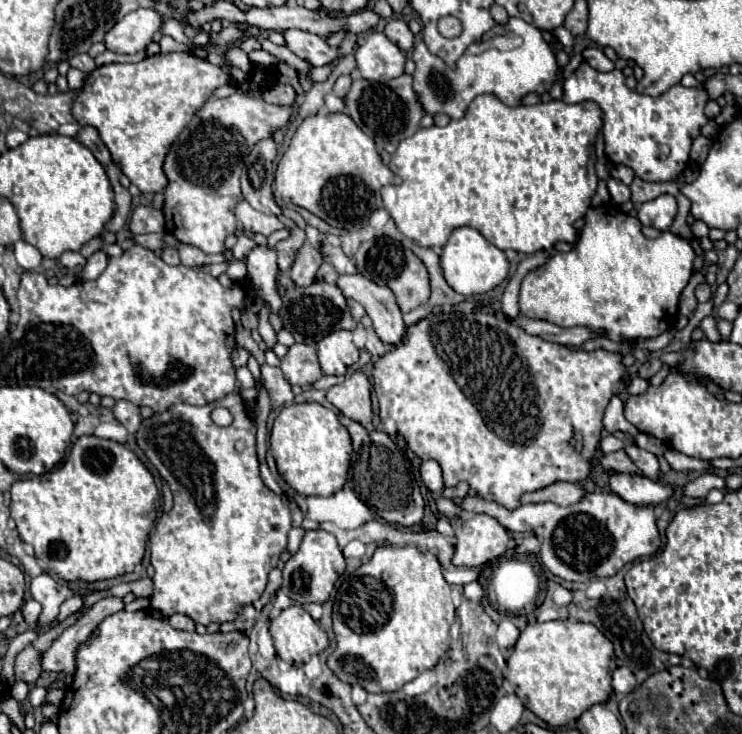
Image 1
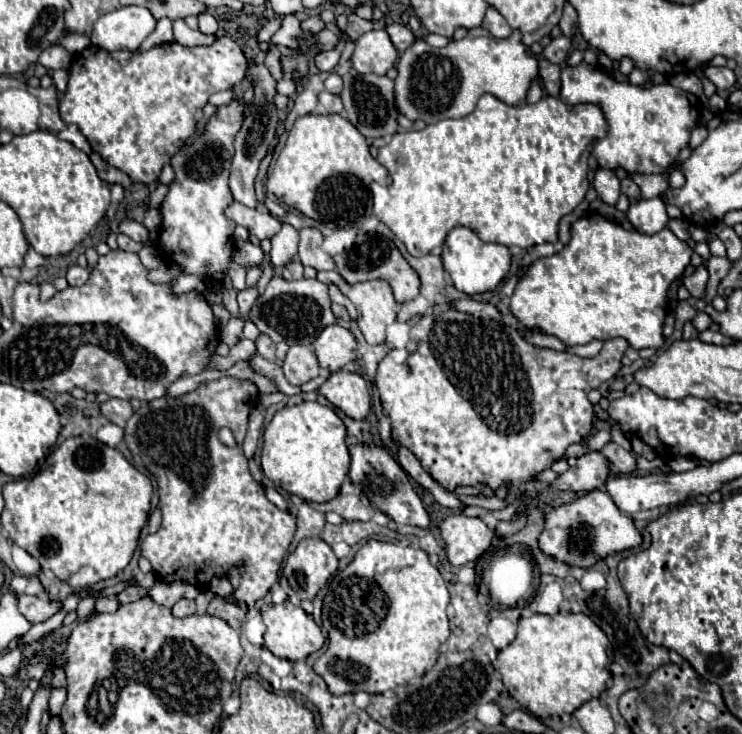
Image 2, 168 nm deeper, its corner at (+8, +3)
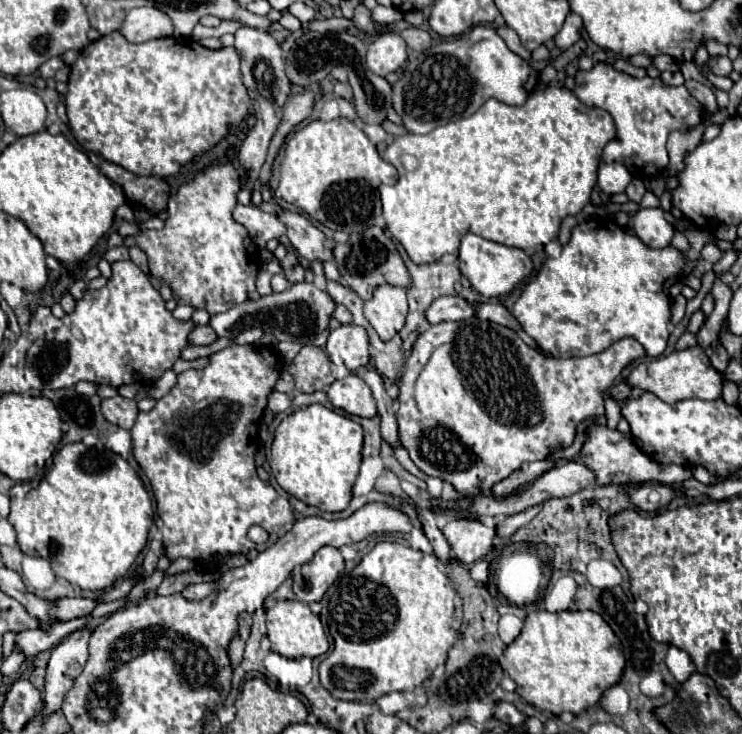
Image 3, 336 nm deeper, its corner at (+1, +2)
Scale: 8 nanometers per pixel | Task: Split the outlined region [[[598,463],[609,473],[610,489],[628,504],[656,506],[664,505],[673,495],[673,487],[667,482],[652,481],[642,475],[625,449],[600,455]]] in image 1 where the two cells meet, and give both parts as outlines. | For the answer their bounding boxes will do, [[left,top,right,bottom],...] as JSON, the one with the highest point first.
[[598,449,641,474],[609,473,673,506]]

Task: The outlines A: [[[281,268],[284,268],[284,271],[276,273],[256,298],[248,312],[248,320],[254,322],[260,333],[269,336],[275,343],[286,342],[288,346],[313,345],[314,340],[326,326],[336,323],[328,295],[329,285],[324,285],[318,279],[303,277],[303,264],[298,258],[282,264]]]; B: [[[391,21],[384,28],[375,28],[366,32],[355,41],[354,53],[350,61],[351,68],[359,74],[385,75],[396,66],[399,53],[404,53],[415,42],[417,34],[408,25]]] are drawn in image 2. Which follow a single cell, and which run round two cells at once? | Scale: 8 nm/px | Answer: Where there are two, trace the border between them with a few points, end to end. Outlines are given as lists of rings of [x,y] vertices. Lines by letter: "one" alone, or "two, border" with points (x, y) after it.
A: two, border (278, 273), (291, 280), (303, 277)
B: two, border (385, 28), (391, 43), (399, 52)

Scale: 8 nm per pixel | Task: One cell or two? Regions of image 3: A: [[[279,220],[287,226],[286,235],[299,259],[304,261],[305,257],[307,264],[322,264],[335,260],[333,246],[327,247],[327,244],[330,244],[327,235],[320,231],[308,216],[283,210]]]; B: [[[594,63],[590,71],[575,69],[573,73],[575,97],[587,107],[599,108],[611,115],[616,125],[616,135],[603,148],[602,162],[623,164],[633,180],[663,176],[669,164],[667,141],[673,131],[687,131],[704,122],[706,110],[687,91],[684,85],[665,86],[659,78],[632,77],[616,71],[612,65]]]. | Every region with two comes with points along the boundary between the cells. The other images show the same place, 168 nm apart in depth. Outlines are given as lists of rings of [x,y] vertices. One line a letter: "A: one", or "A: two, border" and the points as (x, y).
A: one
B: one

